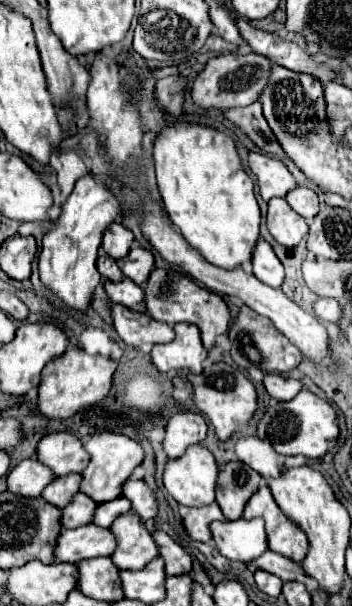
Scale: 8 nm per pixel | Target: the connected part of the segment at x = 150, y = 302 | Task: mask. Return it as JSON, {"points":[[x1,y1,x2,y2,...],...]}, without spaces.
{"points":[[156,268,150,274,144,290,146,290,146,308,148,308,148,314,154,320,166,322,170,326,174,326,178,322,196,324,200,328,200,332,202,332,202,342,204,342,206,350,210,350,216,344,218,336,228,334,230,310,228,310,226,302,222,300,222,296,212,292,212,290,208,290,208,288,198,286,186,274,182,276,174,268]]}

